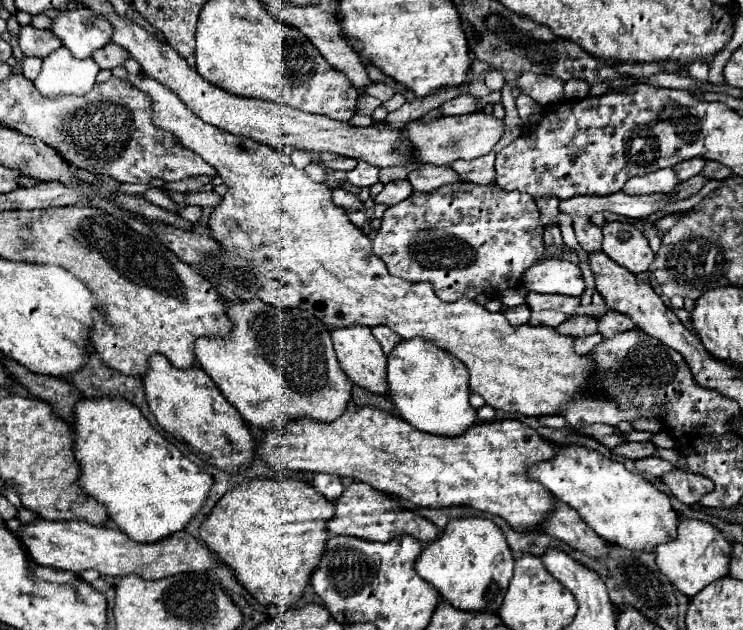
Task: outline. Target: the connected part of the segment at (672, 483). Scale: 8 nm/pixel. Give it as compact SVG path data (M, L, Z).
M678 468L664 474L660 480L666 482L670 492L674 494L674 498L678 498L684 504L698 504L702 500L702 496L706 496L708 492L714 490L714 482L708 480L706 476L684 472Z

